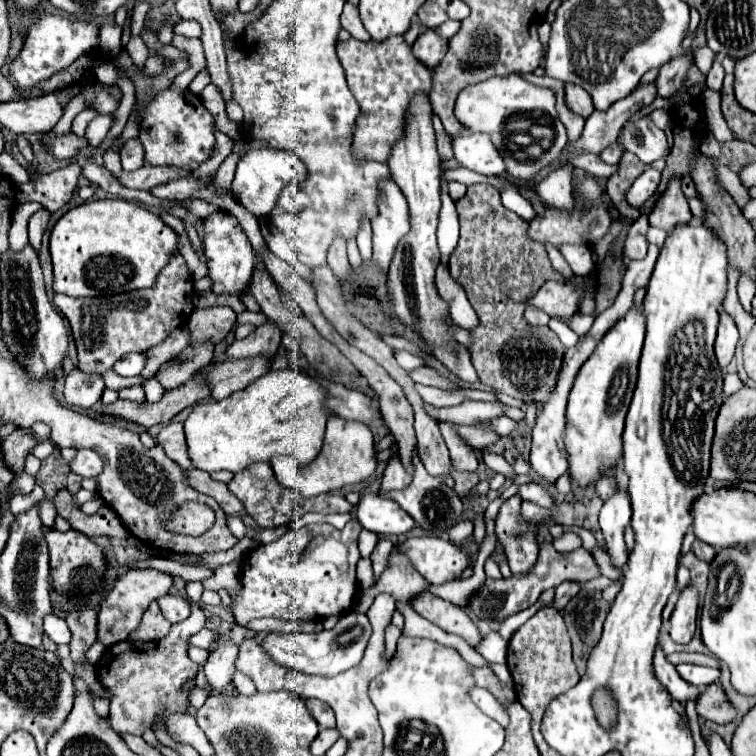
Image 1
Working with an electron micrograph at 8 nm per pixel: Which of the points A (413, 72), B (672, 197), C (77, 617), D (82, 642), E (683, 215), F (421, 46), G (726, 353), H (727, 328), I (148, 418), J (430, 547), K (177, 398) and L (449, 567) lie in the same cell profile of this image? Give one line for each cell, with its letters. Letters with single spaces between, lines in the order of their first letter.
A
B E
C D
F
G H
I K
J L

